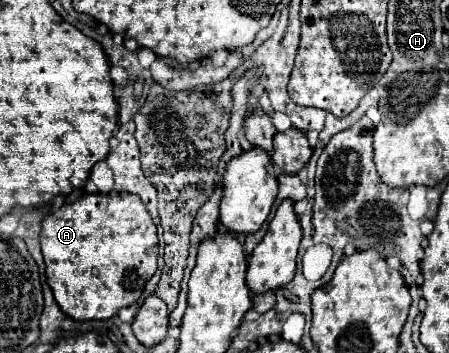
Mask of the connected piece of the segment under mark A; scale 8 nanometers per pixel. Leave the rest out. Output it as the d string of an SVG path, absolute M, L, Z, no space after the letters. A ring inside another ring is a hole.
M111 193L111 195L81 195L75 203L63 205L49 213L43 221L41 249L47 265L47 283L53 295L71 319L91 321L109 319L119 313L119 309L129 307L139 301L145 283L153 277L157 269L157 229L141 199L131 193Z

